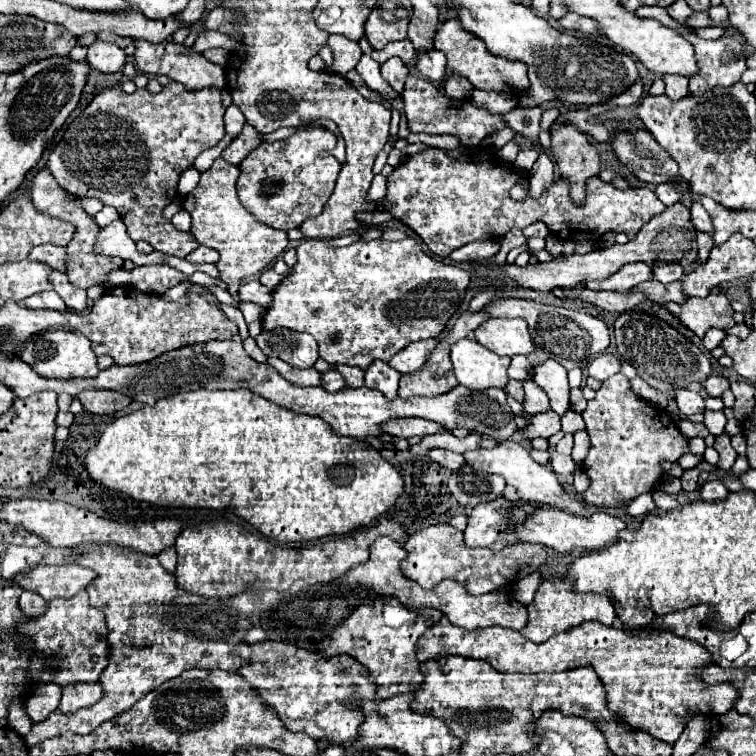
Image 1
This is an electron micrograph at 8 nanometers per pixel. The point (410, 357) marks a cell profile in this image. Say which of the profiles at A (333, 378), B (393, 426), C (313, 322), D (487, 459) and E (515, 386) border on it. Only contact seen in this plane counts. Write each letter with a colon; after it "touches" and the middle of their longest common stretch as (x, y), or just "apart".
A: apart
B: apart
C: touches (411, 343)
D: apart
E: apart

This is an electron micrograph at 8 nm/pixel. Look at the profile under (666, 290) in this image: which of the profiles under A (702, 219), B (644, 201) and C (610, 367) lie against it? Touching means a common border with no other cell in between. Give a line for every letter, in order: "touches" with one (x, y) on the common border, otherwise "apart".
A: apart
B: apart
C: apart

